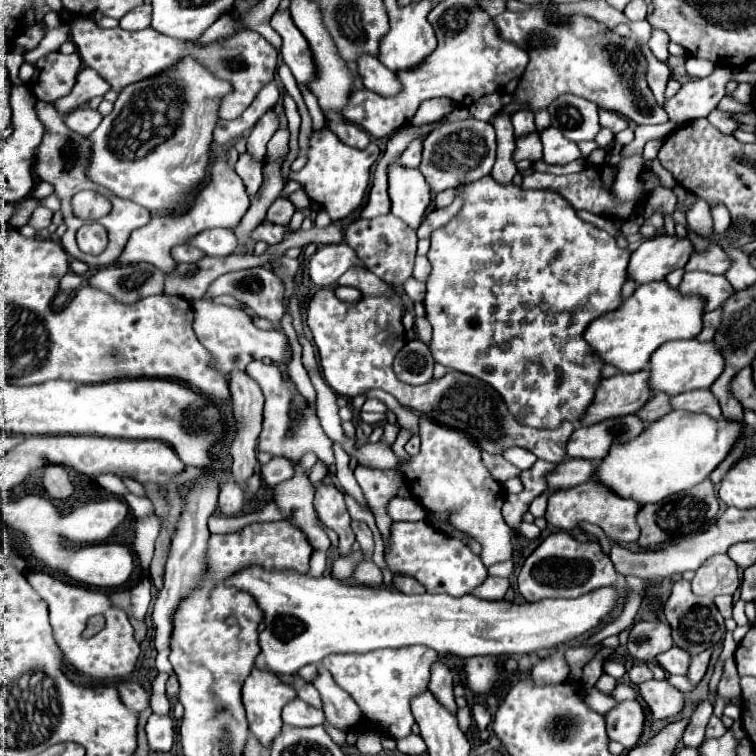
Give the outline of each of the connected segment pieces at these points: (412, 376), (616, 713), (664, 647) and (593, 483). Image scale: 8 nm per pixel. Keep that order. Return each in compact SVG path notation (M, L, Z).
M418 339L408 341L394 359L396 377L410 385L420 385L424 381L428 383L432 379L432 367L434 359L430 355L430 349Z
M636 699L620 701L604 715L604 721L608 737L622 743L626 749L632 749L638 745L644 731L644 709Z
M636 621L630 629L626 647L634 659L650 661L658 653L664 653L672 647L670 625L660 621Z
M590 479L590 481L582 483L582 485L572 487L572 489L554 491L550 495L550 499L548 499L546 521L552 523L558 529L564 529L564 531L574 529L580 521L590 521L590 523L602 527L602 531L610 539L614 539L618 543L632 543L640 535L640 529L636 525L636 513L638 511L640 511L640 505L636 501L620 499L610 489L606 489L604 485L600 485L596 479Z

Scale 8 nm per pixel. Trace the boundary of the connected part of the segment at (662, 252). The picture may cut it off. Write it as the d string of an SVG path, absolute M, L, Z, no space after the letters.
M656 235L646 239L636 251L630 255L628 263L628 279L636 283L652 283L662 281L670 271L684 267L692 253L692 243L678 237Z

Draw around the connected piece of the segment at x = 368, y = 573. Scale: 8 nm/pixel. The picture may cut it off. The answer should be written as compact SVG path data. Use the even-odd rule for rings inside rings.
M362 561L352 573L352 579L360 585L382 585L383 576L380 568L373 561Z

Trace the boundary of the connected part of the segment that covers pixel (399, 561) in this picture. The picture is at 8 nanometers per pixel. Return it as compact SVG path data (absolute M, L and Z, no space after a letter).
M429 521L393 522L384 559L392 575L414 577L428 593L448 593L452 597L468 595L488 577L488 571L478 555L474 555L460 539L448 537Z

